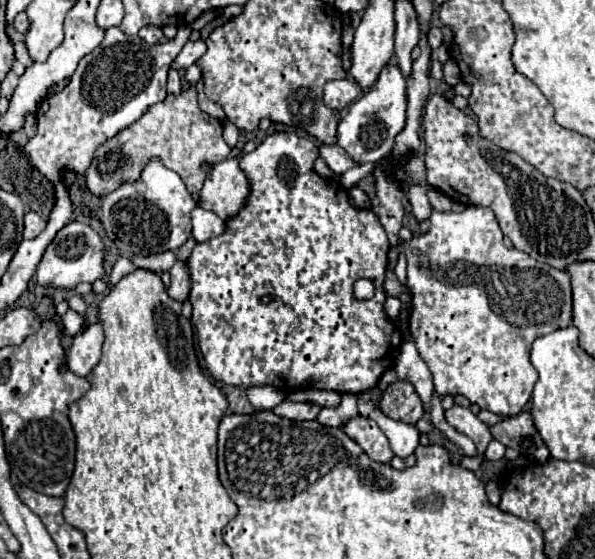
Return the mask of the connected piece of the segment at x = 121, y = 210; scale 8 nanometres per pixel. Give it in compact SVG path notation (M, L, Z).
M152 160L144 166L138 182L122 184L104 198L100 220L106 236L120 250L142 250L142 254L176 252L190 238L190 212L194 208L196 200L190 196L180 176L174 170L164 168L158 160Z

